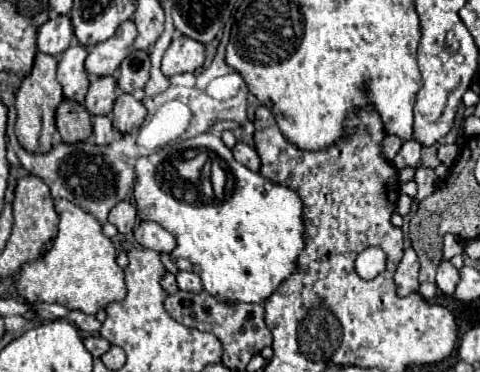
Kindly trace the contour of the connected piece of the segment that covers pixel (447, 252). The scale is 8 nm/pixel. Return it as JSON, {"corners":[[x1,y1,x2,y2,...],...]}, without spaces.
{"corners":[[447,234,443,241,443,259,449,261,455,255,462,254,462,242,452,234]]}

